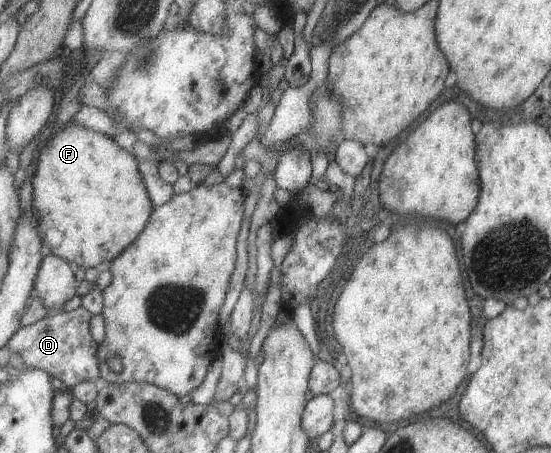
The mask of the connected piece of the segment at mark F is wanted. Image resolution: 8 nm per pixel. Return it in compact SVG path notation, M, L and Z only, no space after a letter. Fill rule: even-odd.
M68 121L46 140L37 161L32 209L49 252L84 269L100 269L123 254L147 228L155 206L139 159L105 132Z

